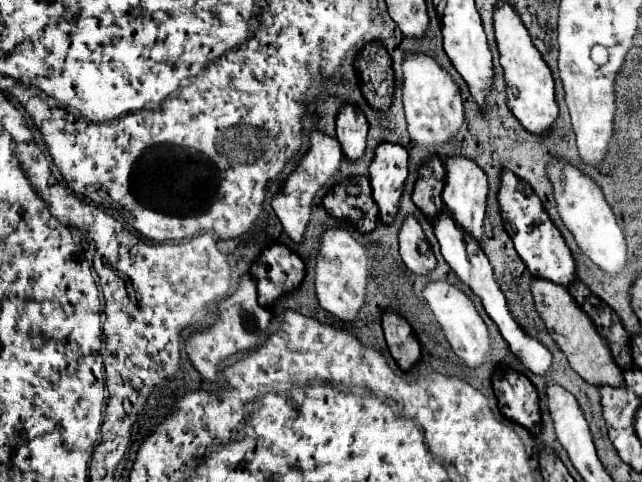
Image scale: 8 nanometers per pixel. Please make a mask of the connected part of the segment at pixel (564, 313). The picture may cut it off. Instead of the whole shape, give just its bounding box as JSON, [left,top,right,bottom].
[531,278,623,386]

